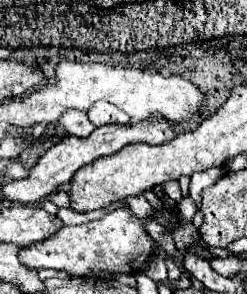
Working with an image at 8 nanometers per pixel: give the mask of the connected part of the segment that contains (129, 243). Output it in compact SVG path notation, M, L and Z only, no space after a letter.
M117 208L99 220L81 226L65 226L51 238L23 248L19 252L19 258L25 266L31 266L35 270L55 268L55 270L67 270L71 274L85 276L89 272L127 274L127 268L139 272L151 254L153 254L153 242L145 226L141 226L137 218L131 216L129 208Z

